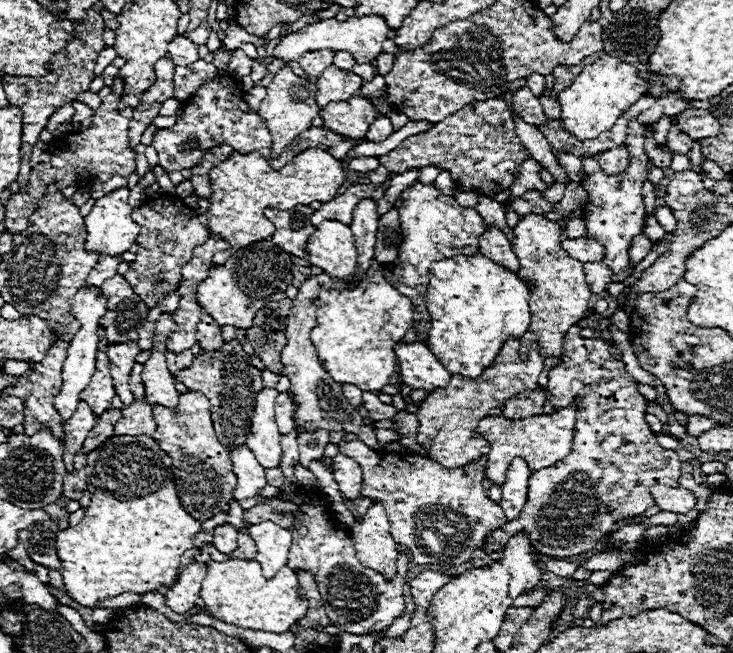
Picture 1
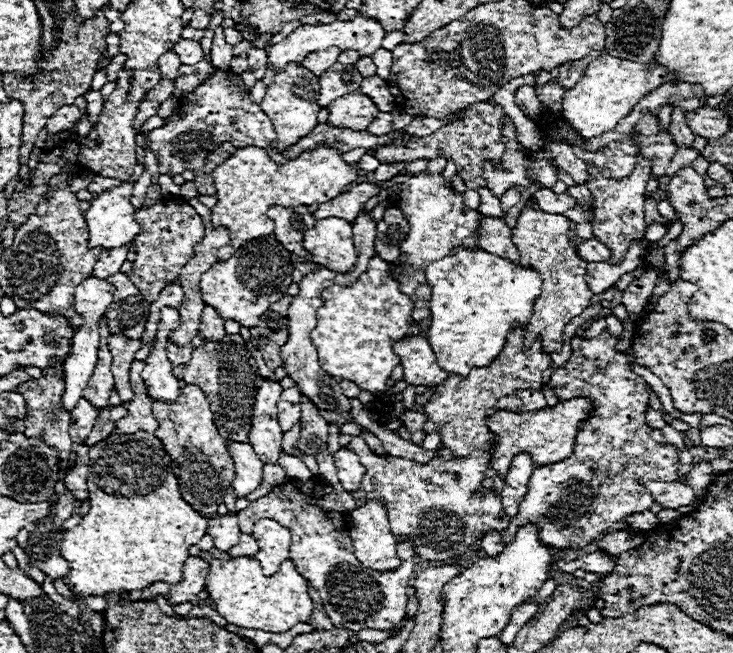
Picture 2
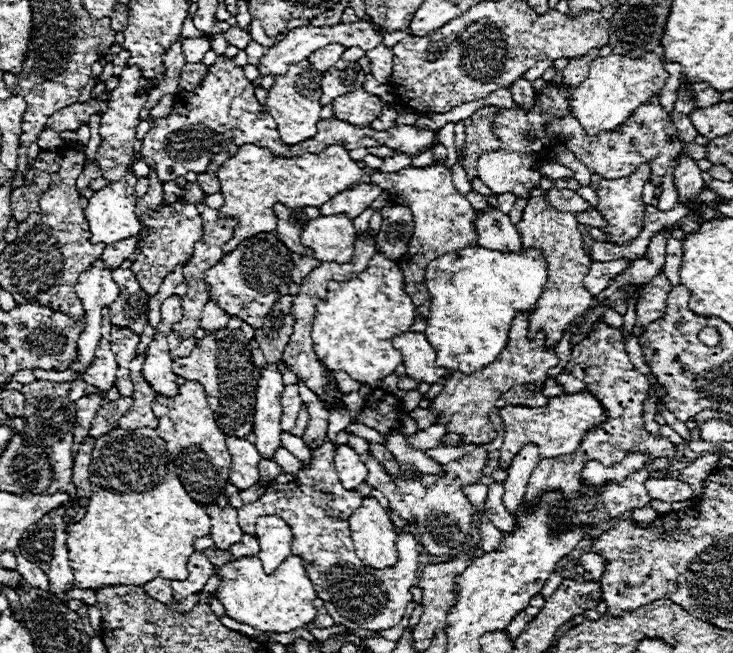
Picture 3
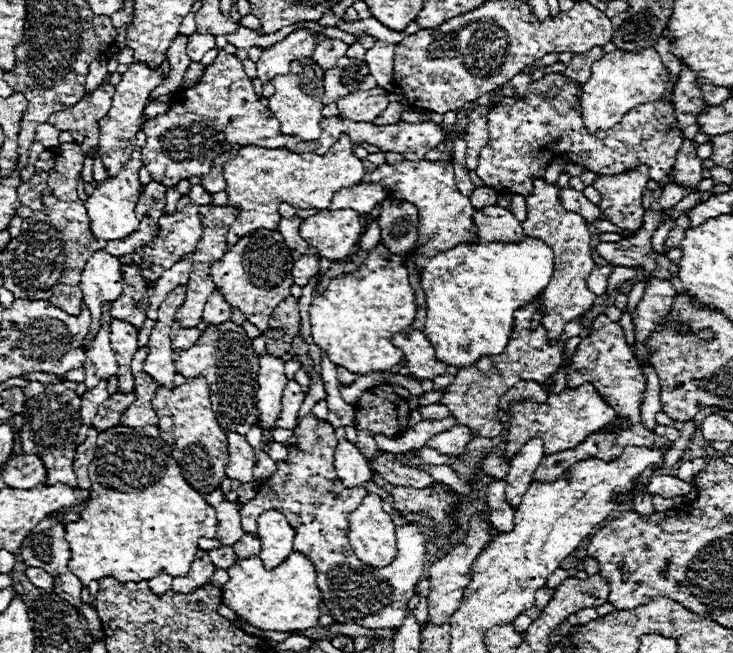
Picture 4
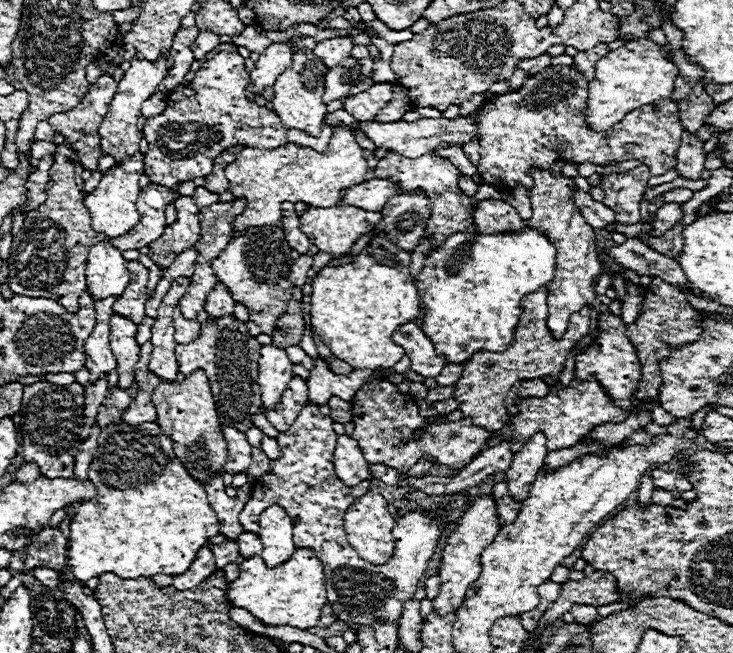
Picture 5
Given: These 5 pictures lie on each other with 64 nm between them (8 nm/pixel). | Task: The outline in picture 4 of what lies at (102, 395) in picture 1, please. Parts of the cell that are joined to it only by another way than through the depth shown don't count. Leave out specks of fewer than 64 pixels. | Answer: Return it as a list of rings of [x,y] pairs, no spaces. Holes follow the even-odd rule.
[[[104,304],[102,308],[102,320],[100,320],[100,330],[90,346],[90,350],[86,352],[86,364],[84,364],[84,370],[86,370],[86,378],[84,378],[84,384],[88,388],[94,388],[100,380],[108,380],[110,376],[116,376],[118,372],[118,362],[116,362],[116,356],[110,348],[110,304]]]

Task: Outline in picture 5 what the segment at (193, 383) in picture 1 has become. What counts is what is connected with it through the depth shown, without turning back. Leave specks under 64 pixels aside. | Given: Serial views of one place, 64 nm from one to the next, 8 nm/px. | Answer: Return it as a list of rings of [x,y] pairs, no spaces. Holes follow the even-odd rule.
[[[224,316],[222,320],[208,320],[200,336],[192,344],[176,346],[178,370],[184,376],[190,376],[196,370],[204,370],[210,380],[212,396],[216,402],[216,410],[222,416],[232,418],[240,432],[252,428],[250,416],[260,412],[260,386],[258,386],[258,360],[260,360],[260,344],[254,336],[248,334],[246,324],[238,322],[232,316]]]

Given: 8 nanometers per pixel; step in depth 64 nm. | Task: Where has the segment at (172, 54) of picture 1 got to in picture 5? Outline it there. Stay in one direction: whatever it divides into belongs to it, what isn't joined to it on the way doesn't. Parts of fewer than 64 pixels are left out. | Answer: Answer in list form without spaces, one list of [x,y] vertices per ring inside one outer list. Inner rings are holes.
[[[198,32],[194,44],[192,44],[192,54],[194,54],[194,60],[202,60],[210,50],[214,50],[216,46],[220,44],[220,38],[218,34],[214,32]]]

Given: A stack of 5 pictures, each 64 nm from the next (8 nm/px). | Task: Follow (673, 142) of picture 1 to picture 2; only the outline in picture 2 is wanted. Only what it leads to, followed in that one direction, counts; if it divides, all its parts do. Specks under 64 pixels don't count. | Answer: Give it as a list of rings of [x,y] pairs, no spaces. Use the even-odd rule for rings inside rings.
[[[678,108],[674,110],[668,132],[674,144],[678,144],[678,148],[690,148],[694,142],[694,134],[690,132],[690,128],[686,128],[686,122],[684,122],[684,110],[678,110]]]

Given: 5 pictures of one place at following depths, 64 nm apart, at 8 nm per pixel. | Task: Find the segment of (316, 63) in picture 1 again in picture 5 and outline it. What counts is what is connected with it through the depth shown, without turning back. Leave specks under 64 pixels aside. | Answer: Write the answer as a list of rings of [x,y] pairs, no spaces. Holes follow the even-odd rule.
[[[330,38],[330,40],[322,40],[316,44],[314,54],[324,62],[326,68],[338,66],[342,58],[350,56],[352,50],[352,40],[350,38]]]

